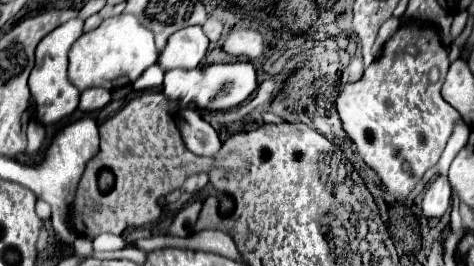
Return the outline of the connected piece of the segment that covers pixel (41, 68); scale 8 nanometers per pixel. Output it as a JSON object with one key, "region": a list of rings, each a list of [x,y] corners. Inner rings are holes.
{"region":[[[80,18],[68,20],[66,24],[58,26],[48,36],[44,36],[44,40],[36,48],[36,66],[29,76],[28,85],[36,104],[36,116],[44,126],[60,122],[78,108],[80,90],[68,80],[66,70],[68,70],[68,50],[82,36],[82,24],[84,22]]]}

